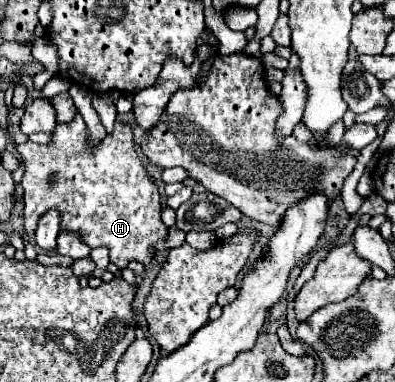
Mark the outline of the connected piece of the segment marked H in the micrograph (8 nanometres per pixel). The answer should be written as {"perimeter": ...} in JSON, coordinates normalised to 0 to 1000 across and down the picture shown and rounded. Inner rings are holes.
{"perimeter":[[[192,298],[187,314],[172,325],[142,325],[132,346],[132,366],[122,377],[106,382],[106,377],[66,372],[66,377],[46,377],[41,398],[51,424],[61,424],[61,440],[66,440],[51,487],[61,492],[61,592],[71,618],[91,607],[96,576],[122,545],[147,545],[157,555],[152,597],[203,613],[208,634],[218,634],[228,649],[248,649],[248,644],[278,649],[278,681],[299,702],[319,702],[324,686],[334,681],[349,681],[365,696],[380,691],[385,639],[395,639],[400,628],[420,628],[425,597],[405,576],[405,555],[410,555],[405,503],[395,482],[375,466],[370,440],[354,429],[354,414],[334,377],[329,330],[294,319],[284,356],[273,351],[268,366],[228,387],[218,377],[218,325],[208,304]]]}

